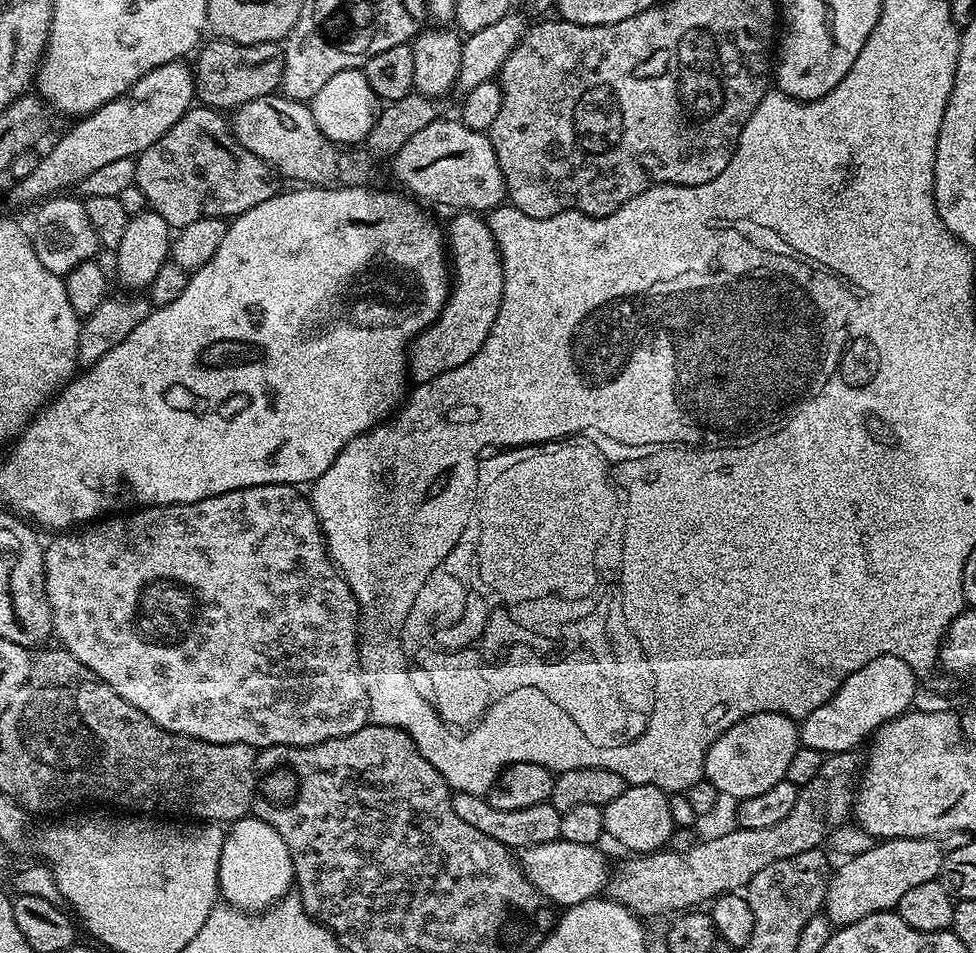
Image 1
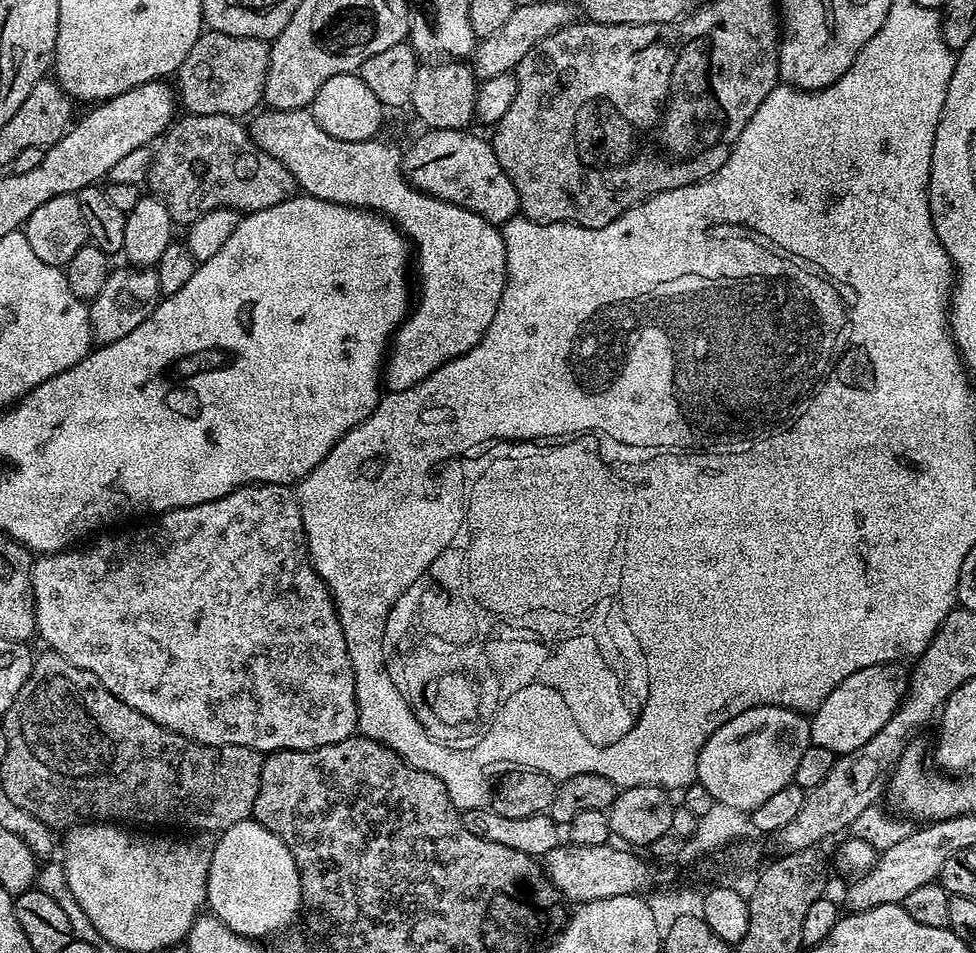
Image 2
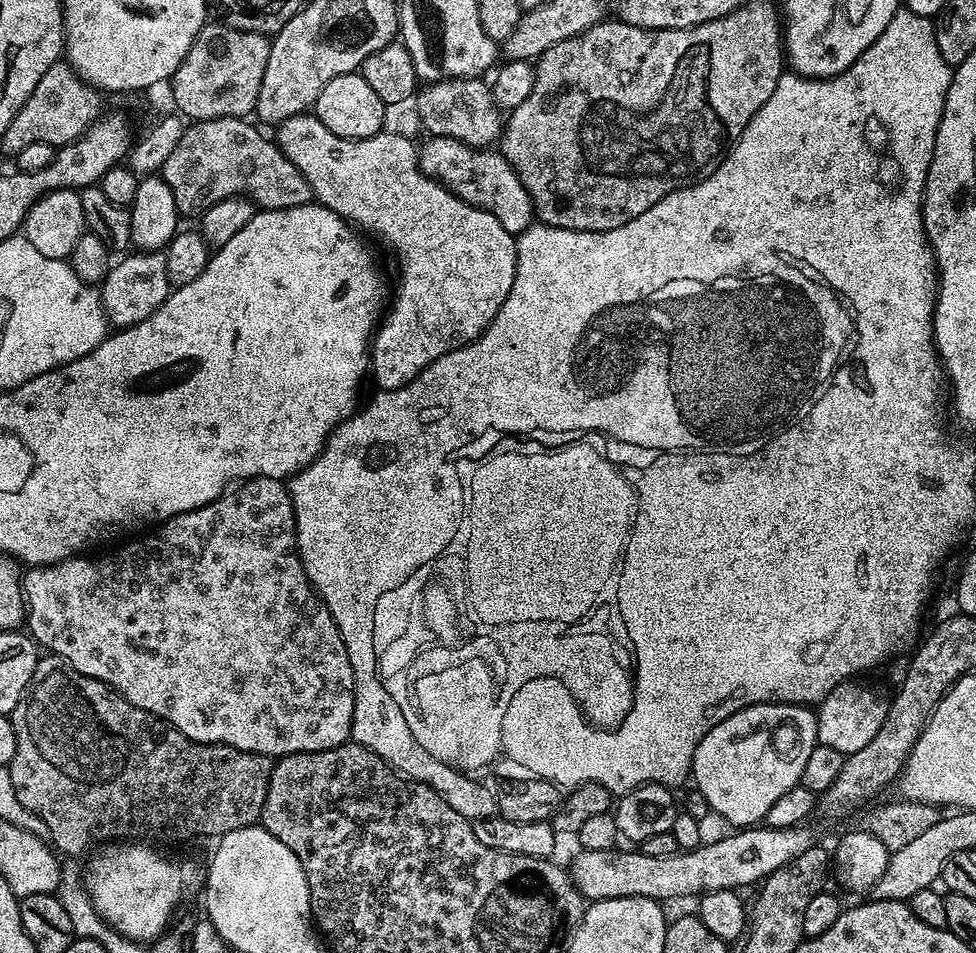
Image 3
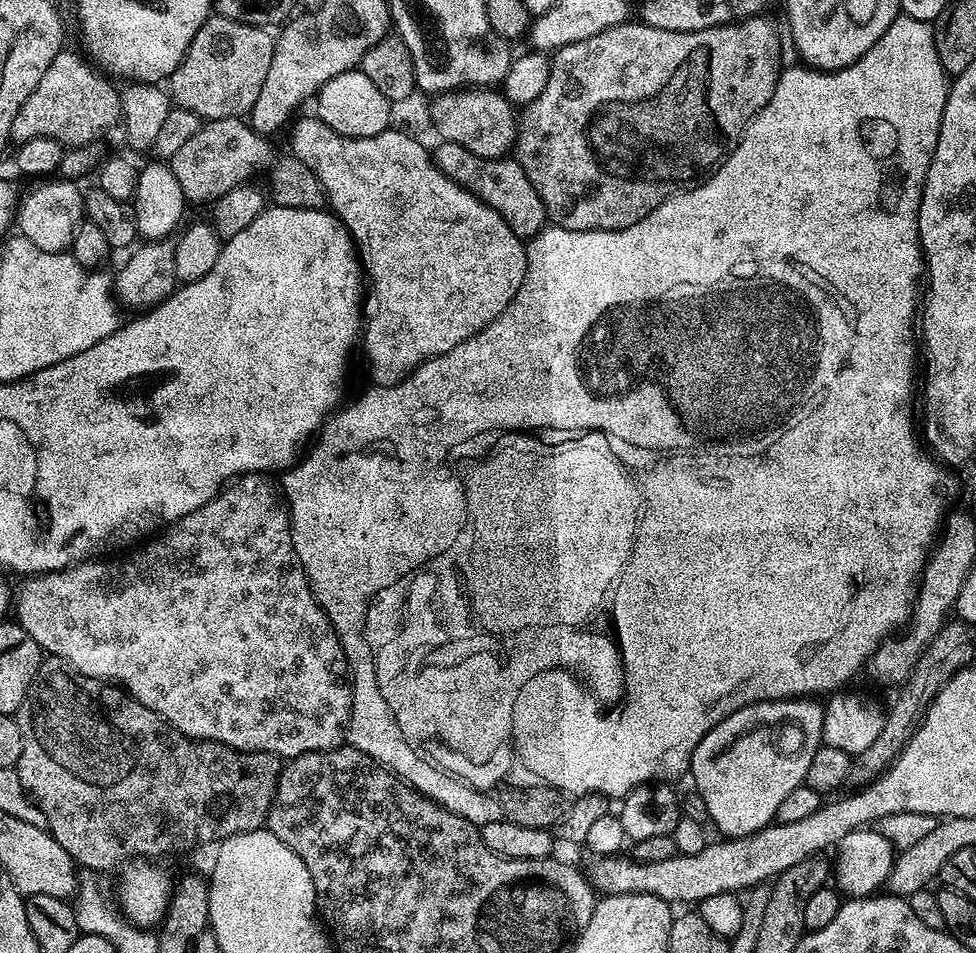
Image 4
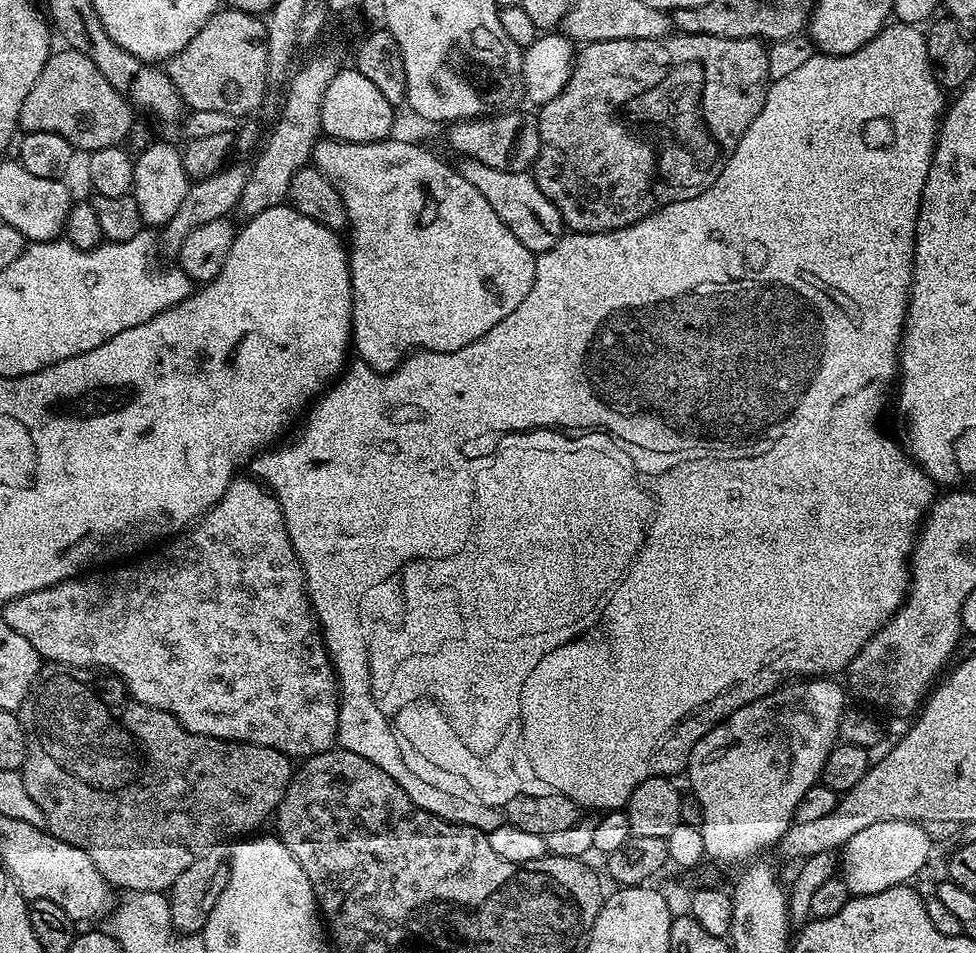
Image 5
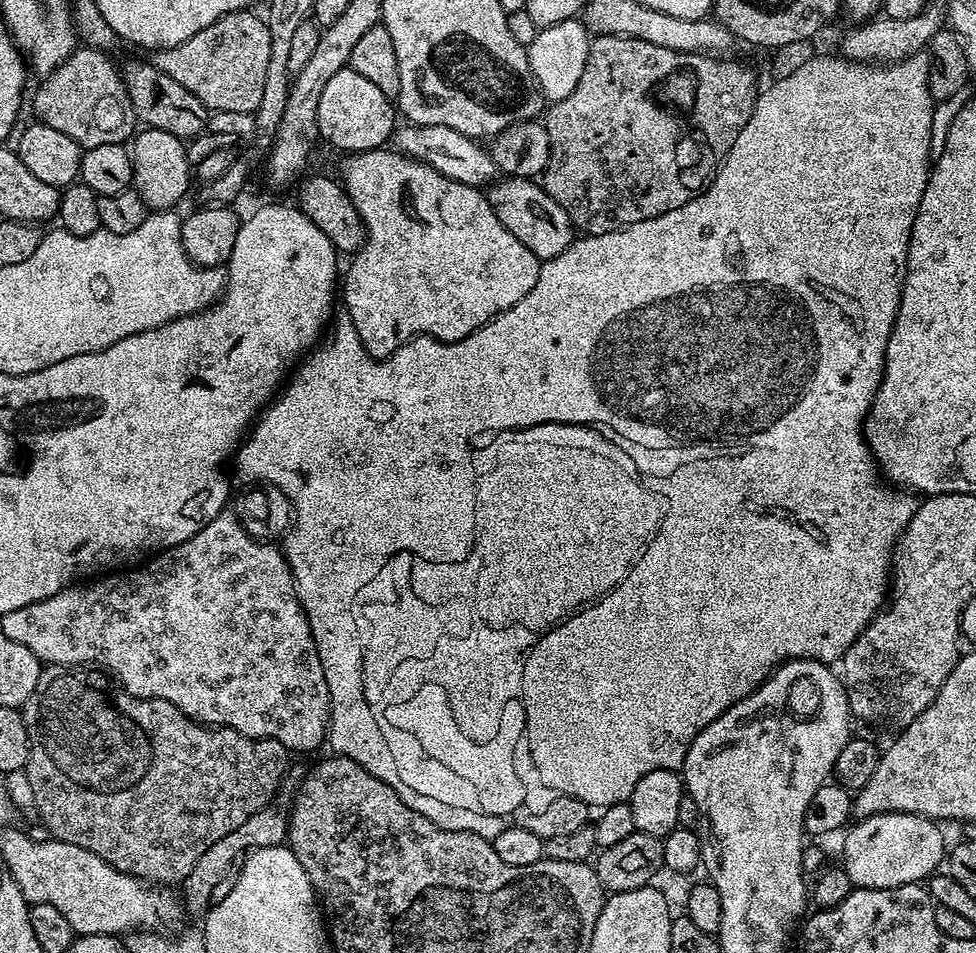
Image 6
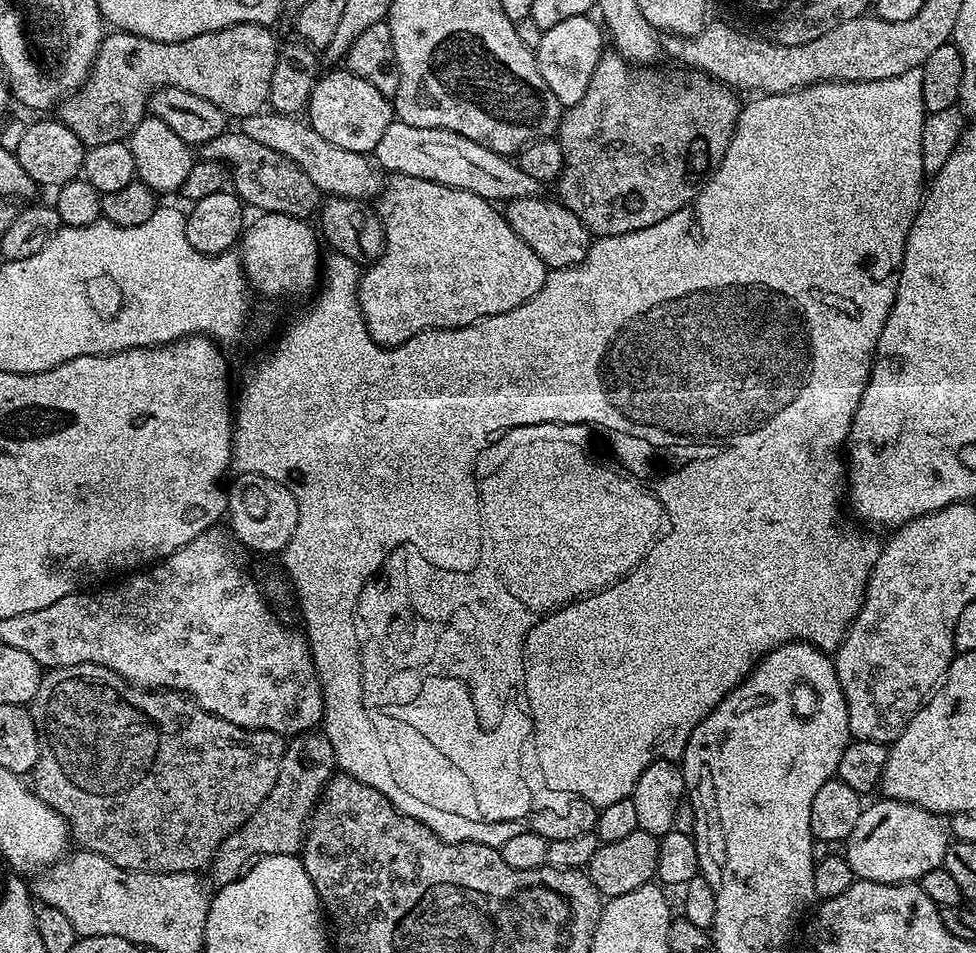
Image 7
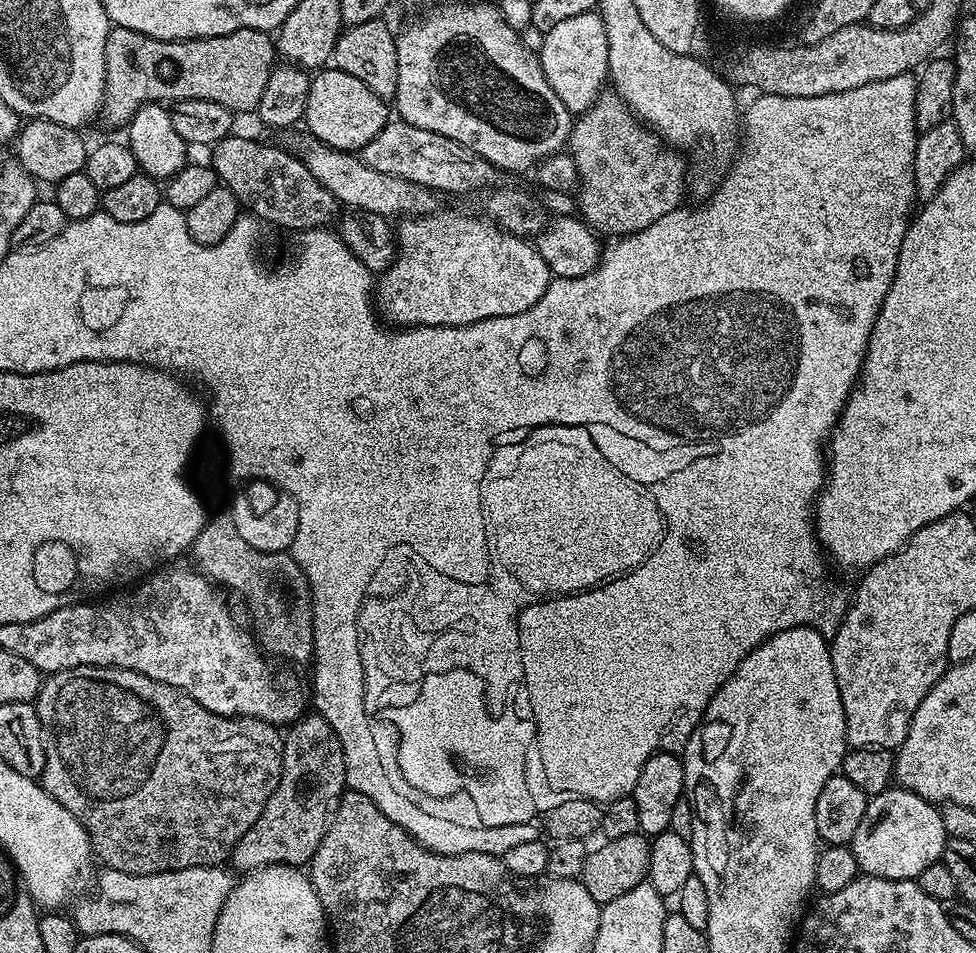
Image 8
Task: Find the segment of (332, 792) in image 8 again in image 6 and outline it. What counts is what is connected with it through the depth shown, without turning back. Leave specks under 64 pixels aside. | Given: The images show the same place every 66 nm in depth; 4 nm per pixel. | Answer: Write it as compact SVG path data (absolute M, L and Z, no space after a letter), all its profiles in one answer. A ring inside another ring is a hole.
M273 802L267 804L258 814L250 814L238 830L230 830L226 838L218 838L198 862L194 862L194 870L182 881L182 903L189 917L203 917L213 903L224 896L232 888L232 884L240 877L242 866L248 861L248 855L259 848L275 848L283 845L288 839L288 818L290 808L287 803Z

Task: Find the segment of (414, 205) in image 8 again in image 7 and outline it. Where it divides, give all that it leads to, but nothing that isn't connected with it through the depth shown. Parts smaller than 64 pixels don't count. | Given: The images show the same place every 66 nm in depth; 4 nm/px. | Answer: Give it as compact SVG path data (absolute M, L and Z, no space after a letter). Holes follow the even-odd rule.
M261 110L252 116L239 117L238 131L292 160L301 168L302 173L310 178L318 192L327 197L345 196L351 200L367 201L368 196L375 197L381 187L382 180L376 177L377 169L365 153L342 150L342 146L326 142L326 138L322 138L318 130L314 130L311 124L296 116L284 116L280 112Z

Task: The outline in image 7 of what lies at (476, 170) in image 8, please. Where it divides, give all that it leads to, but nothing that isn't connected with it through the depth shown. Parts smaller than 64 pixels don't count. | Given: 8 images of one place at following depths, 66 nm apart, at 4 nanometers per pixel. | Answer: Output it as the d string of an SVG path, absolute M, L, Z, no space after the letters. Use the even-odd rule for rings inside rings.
M395 119L382 133L374 158L377 165L388 169L389 173L426 178L440 185L470 190L493 202L532 197L538 192L538 182L515 161L445 128L410 126Z

